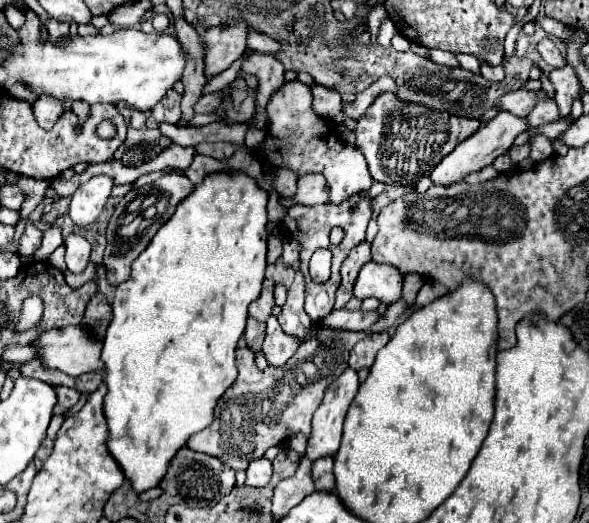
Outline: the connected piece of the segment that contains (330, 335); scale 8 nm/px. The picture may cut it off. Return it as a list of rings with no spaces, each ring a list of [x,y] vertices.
[[[302,274],[294,276],[292,286],[288,288],[288,298],[282,306],[282,314],[278,316],[280,328],[294,338],[300,338],[300,348],[284,366],[268,366],[266,370],[258,370],[258,366],[252,364],[250,348],[238,348],[238,378],[232,384],[232,388],[224,394],[224,398],[220,398],[212,426],[194,434],[188,440],[188,448],[212,454],[220,458],[224,464],[232,466],[234,470],[246,470],[250,460],[264,456],[264,452],[270,446],[282,442],[282,438],[290,438],[298,432],[306,436],[310,434],[310,420],[324,398],[324,390],[348,368],[350,348],[358,340],[368,336],[368,332],[328,330],[312,320],[300,326],[298,318],[308,318],[308,314],[304,312]]]

